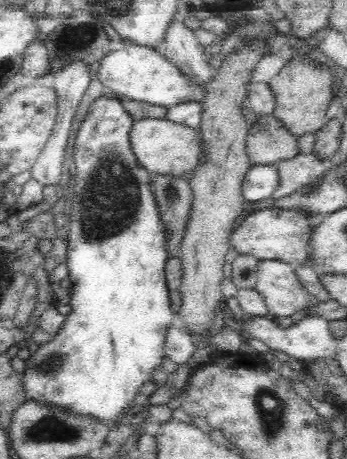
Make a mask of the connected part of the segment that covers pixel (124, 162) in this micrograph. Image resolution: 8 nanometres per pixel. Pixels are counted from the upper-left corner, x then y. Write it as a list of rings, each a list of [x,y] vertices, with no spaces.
[[[101,95],[90,103],[88,112],[81,121],[78,134],[74,143],[73,159],[76,167],[74,193],[72,196],[73,204],[71,205],[71,213],[68,217],[69,235],[67,235],[68,249],[66,253],[67,272],[69,272],[70,282],[70,312],[64,316],[63,325],[59,328],[56,335],[51,335],[50,341],[38,346],[32,346],[31,355],[24,363],[24,372],[20,375],[20,386],[22,394],[25,396],[25,402],[34,401],[35,403],[43,403],[49,407],[56,407],[61,411],[68,411],[73,415],[82,415],[83,417],[92,417],[96,421],[100,421],[107,427],[115,427],[121,423],[127,423],[129,417],[131,403],[135,401],[135,397],[139,395],[140,388],[143,383],[151,380],[151,374],[156,367],[161,366],[161,361],[165,359],[165,339],[166,331],[169,329],[173,319],[173,312],[169,305],[169,296],[167,282],[165,282],[165,261],[169,258],[165,252],[165,228],[161,226],[161,217],[157,212],[157,204],[148,188],[148,179],[150,174],[141,167],[135,159],[134,153],[129,145],[128,131],[134,119],[129,115],[123,107],[121,107],[120,99],[117,97],[107,97]]]

